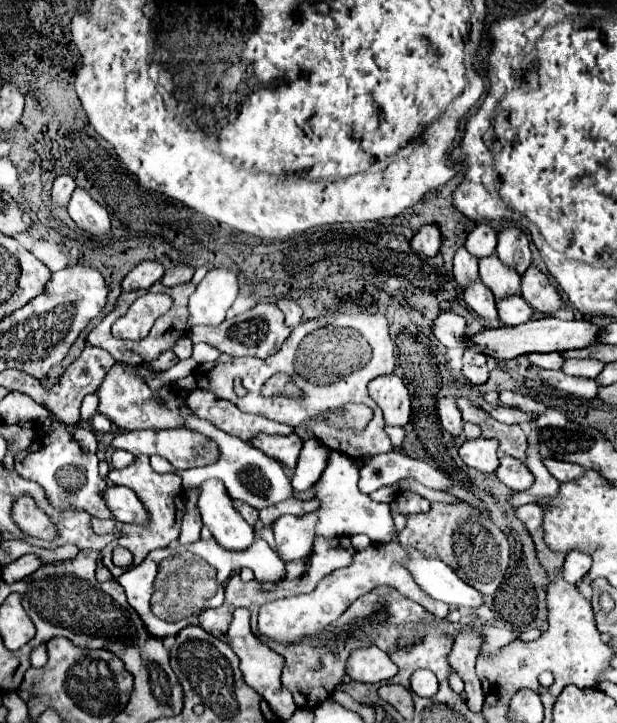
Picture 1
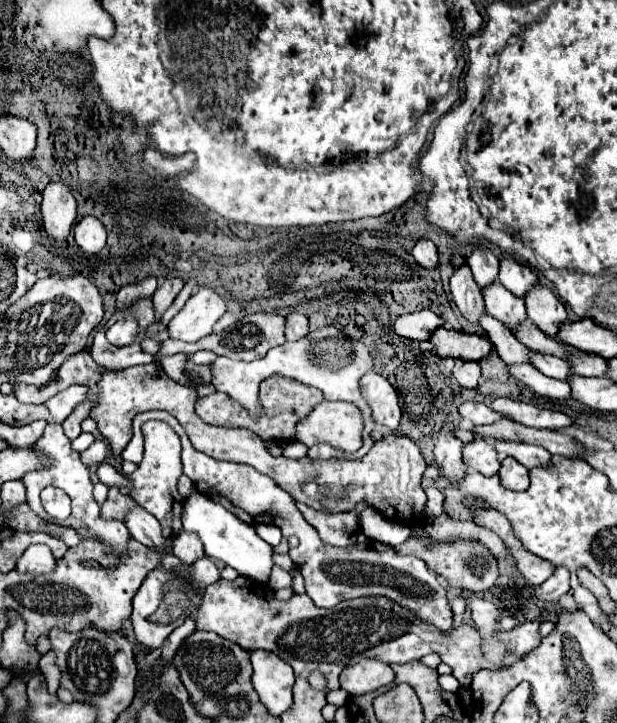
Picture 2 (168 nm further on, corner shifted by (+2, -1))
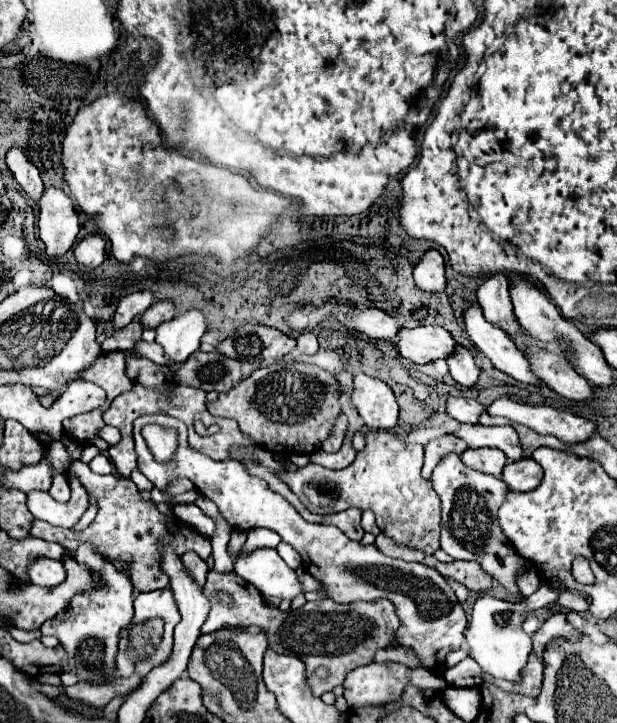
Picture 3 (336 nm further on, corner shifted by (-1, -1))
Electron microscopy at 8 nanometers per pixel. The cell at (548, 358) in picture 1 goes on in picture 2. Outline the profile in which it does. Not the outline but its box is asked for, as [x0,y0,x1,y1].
[479,315,529,363]

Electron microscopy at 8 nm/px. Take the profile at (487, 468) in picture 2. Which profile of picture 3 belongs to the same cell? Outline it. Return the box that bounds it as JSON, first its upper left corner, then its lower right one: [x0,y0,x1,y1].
[460,449,506,477]

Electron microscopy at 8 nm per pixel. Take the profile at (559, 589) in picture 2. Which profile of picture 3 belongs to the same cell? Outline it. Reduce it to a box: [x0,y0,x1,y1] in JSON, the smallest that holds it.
[468,581,568,681]

